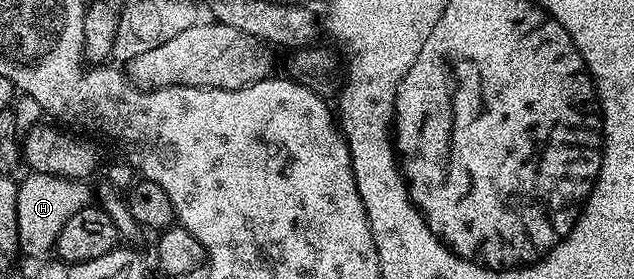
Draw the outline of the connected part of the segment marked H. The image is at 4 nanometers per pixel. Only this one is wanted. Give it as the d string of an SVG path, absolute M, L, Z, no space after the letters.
M27 173L24 179L18 180L17 193L17 237L19 251L27 255L43 255L54 248L61 229L65 229L65 221L73 217L73 213L81 213L81 209L92 206L93 187L87 181L63 178L60 175Z

